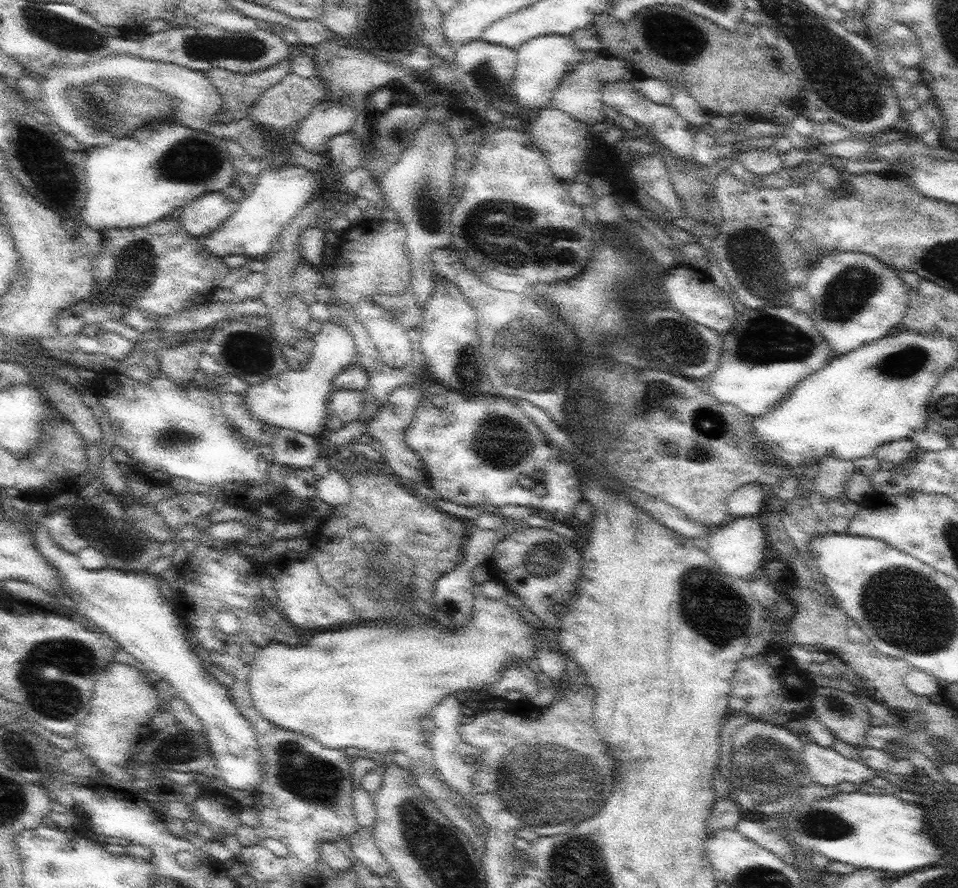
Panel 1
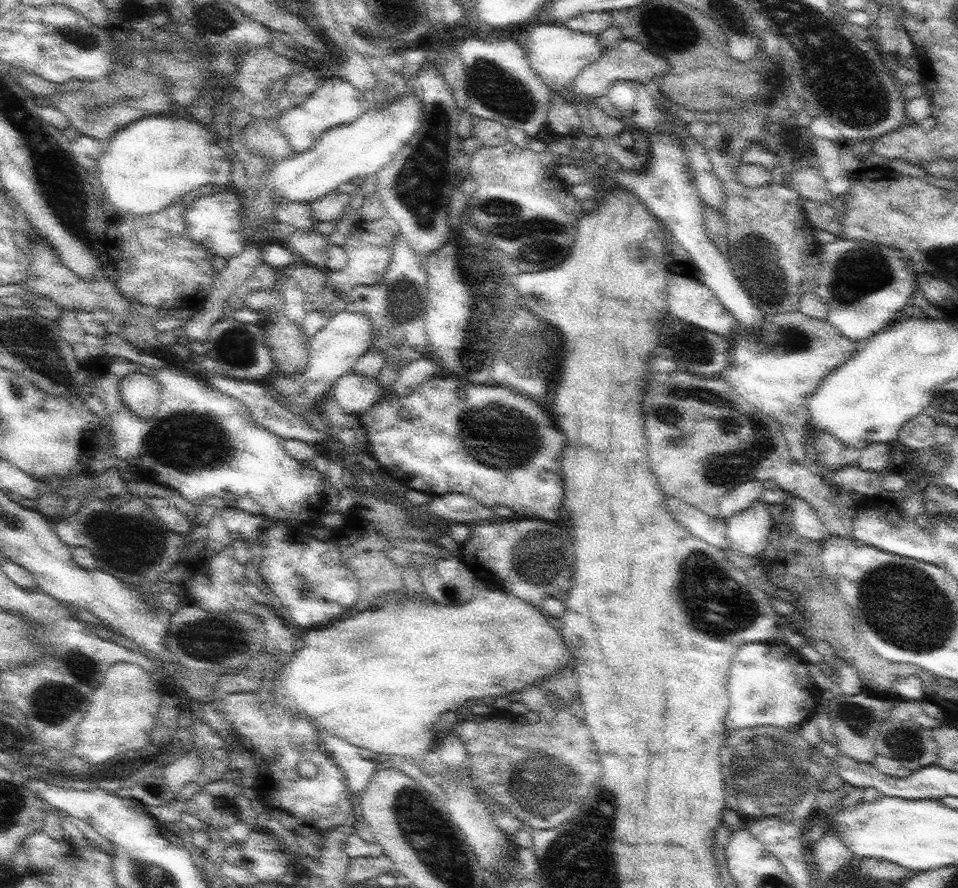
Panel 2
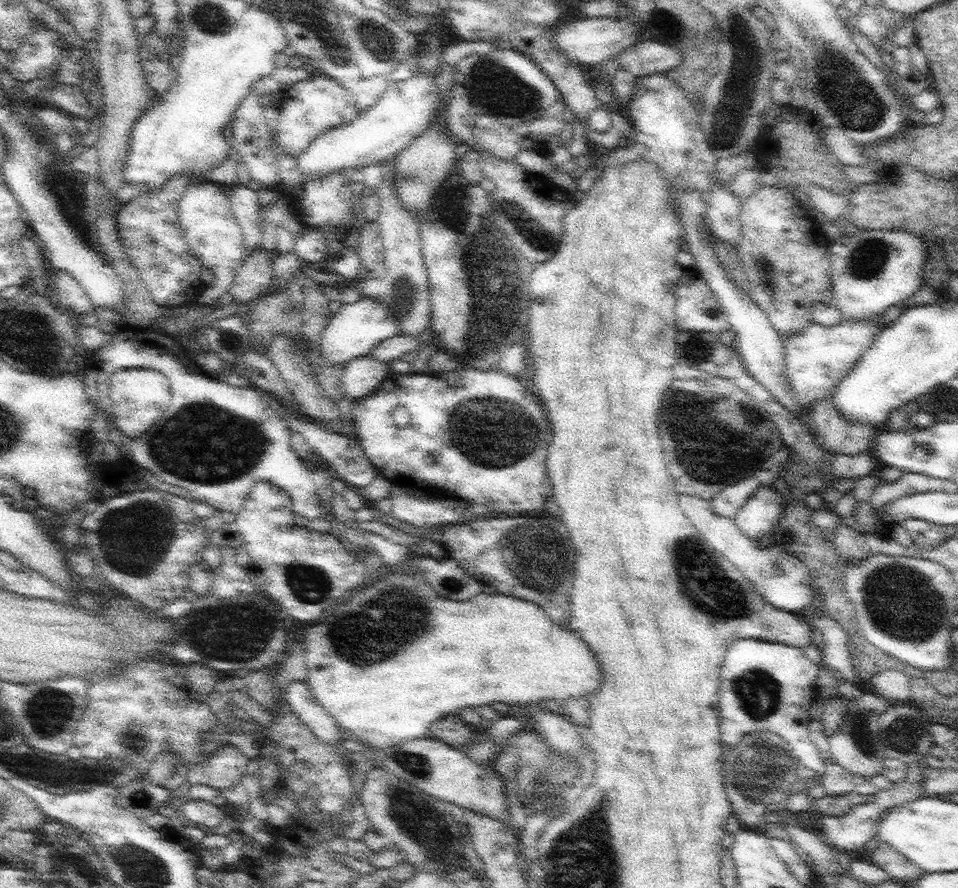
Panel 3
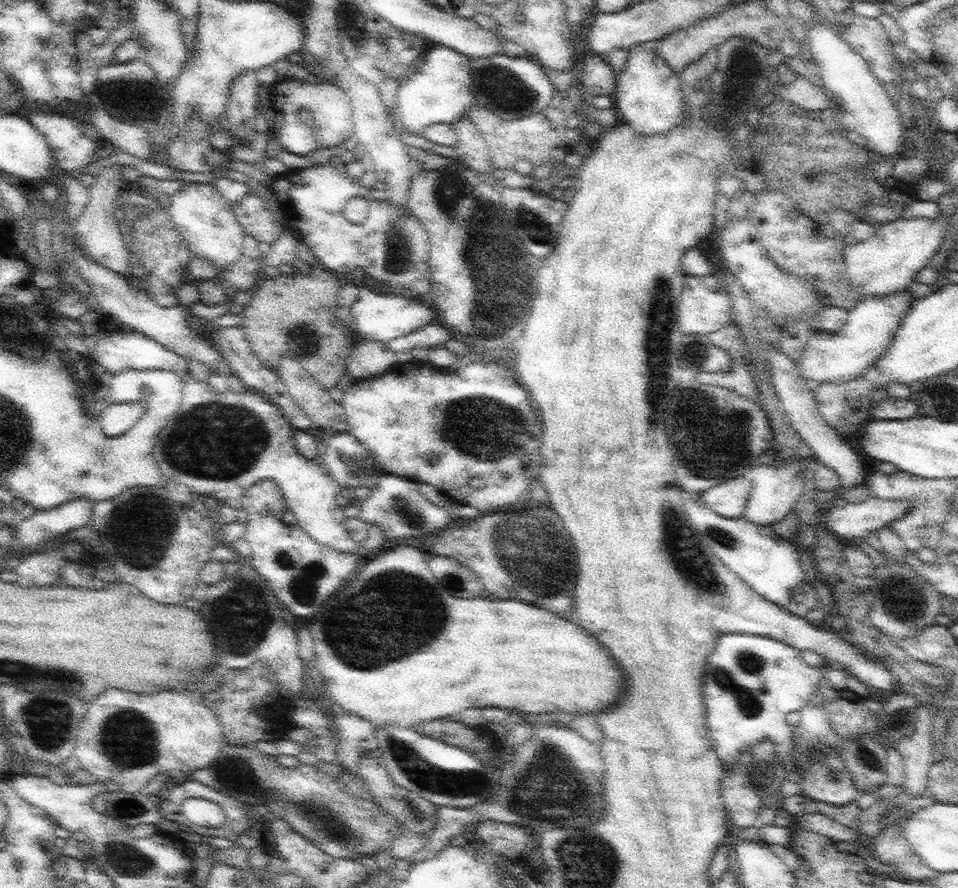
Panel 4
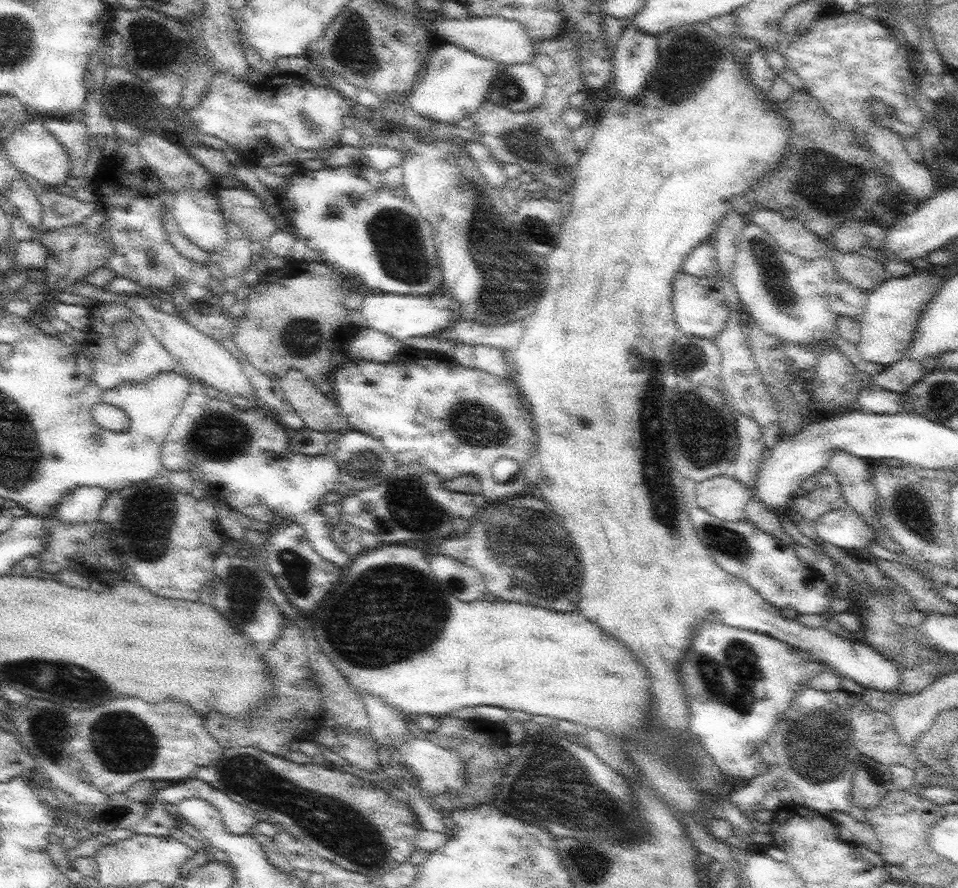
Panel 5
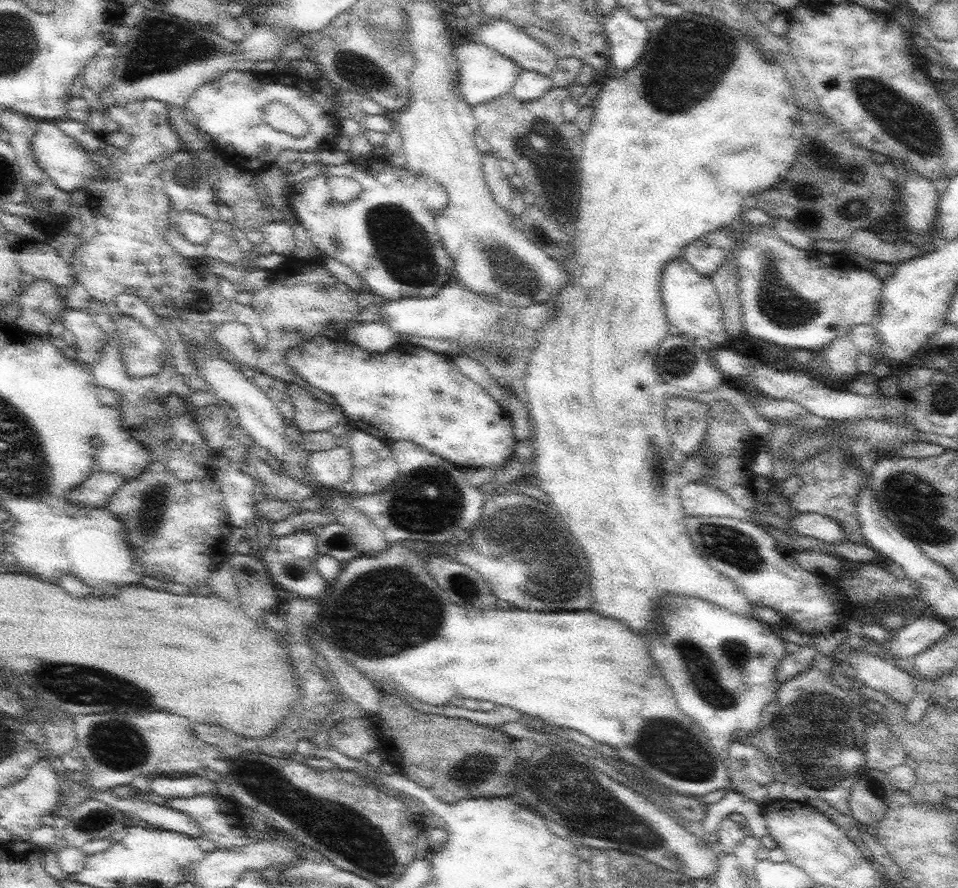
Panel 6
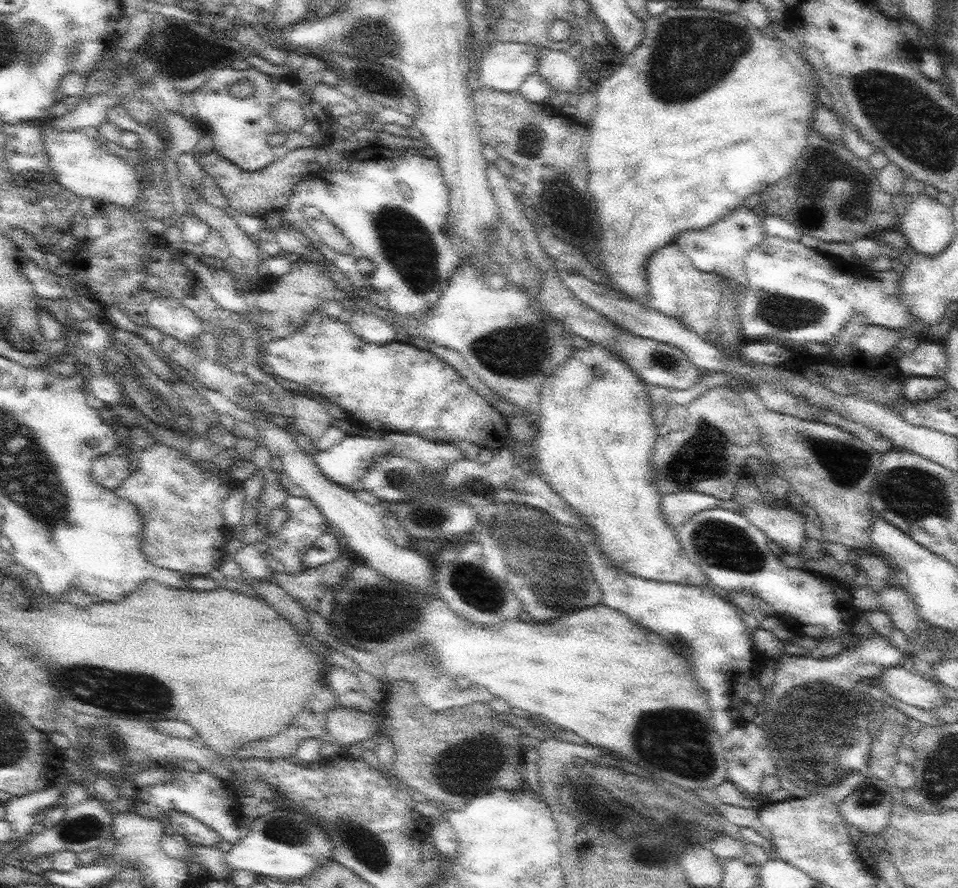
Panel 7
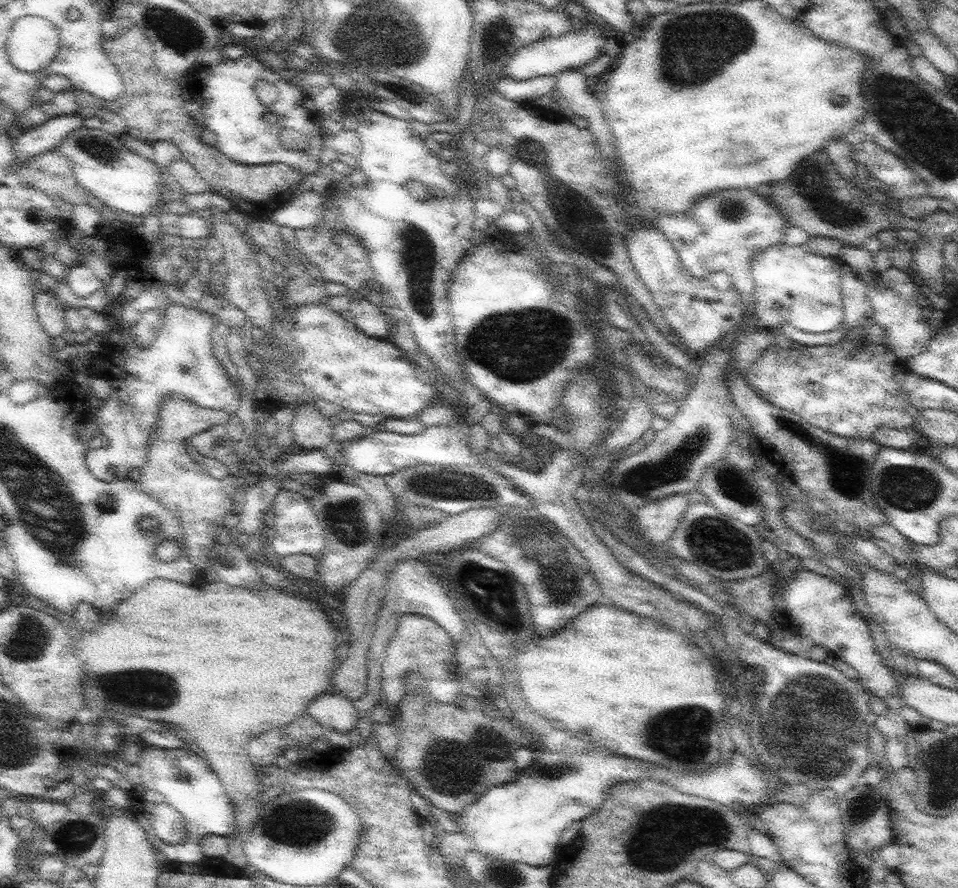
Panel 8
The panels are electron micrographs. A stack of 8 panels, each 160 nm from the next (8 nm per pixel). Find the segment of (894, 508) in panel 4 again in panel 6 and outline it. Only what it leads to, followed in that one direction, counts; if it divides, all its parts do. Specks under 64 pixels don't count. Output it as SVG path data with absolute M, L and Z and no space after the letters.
M813 512L797 514L791 520L791 528L798 534L813 536L831 543L848 539L843 526L835 518Z

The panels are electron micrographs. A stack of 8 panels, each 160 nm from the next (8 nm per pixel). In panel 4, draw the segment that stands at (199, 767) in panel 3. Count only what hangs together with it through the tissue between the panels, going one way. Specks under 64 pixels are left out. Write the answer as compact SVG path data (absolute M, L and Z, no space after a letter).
M227 744L222 754L212 761L210 766L196 770L190 778L198 779L206 786L210 786L226 796L233 796L240 802L254 805L262 811L273 812L278 818L284 819L292 829L305 836L314 847L334 859L356 860L374 857L376 853L380 852L392 855L395 838L406 831L404 825L397 823L394 817L388 816L374 802L368 785L360 778L360 775L344 770L339 777L334 778L313 765L284 767L276 761L274 756L261 752L256 747Z

